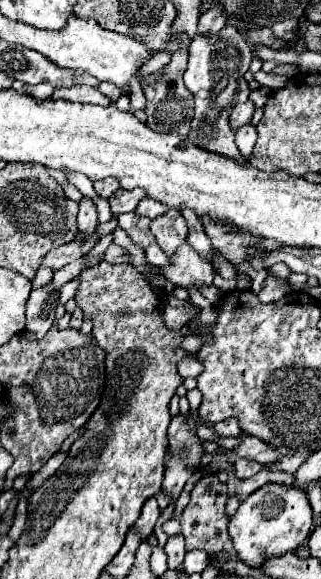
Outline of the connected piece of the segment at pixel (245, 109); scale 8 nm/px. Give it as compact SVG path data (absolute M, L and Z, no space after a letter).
M247 100L245 104L237 104L237 106L233 108L233 114L229 116L229 126L233 126L233 130L237 130L239 126L249 124L249 120L251 120L253 112L255 112L253 102L249 102L249 100Z

